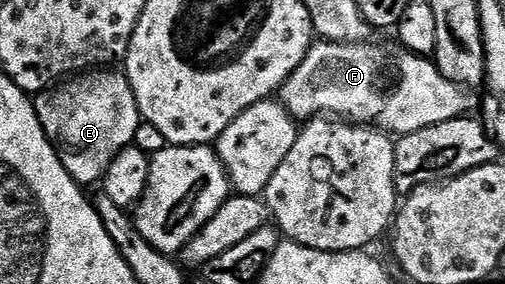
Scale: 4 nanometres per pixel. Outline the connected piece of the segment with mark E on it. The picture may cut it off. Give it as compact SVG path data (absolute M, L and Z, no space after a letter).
M83 71L49 89L43 89L33 98L33 103L36 115L40 119L40 127L44 127L68 175L72 175L75 183L83 187L94 187L101 182L116 155L120 155L122 149L134 144L136 127L140 124L136 95L125 72L122 71Z

